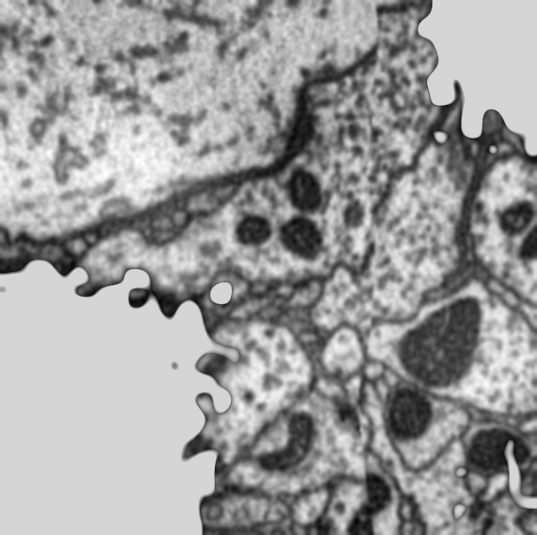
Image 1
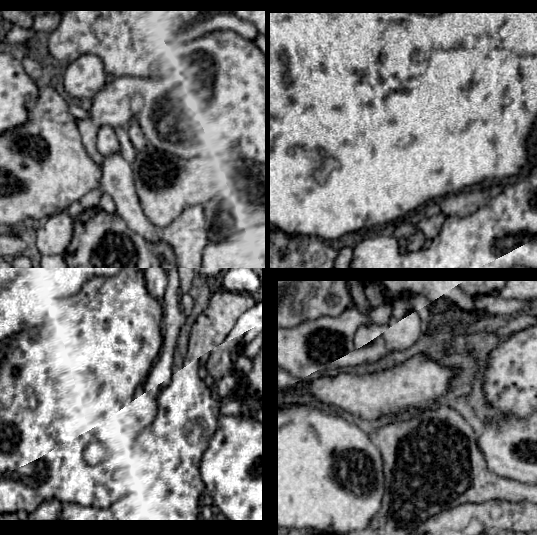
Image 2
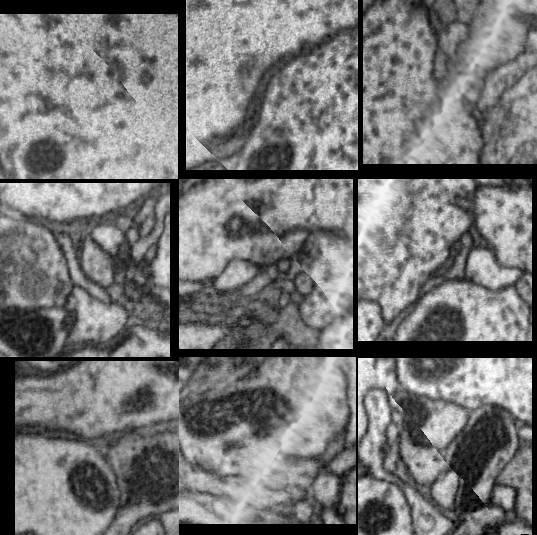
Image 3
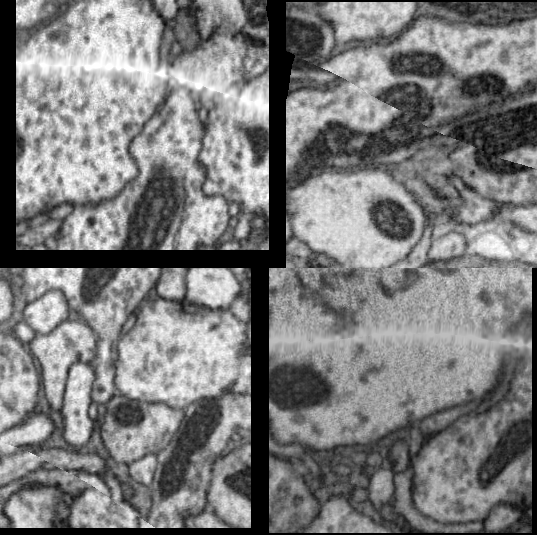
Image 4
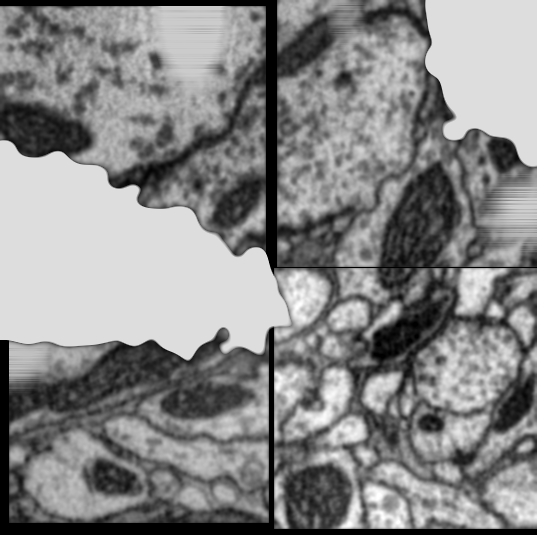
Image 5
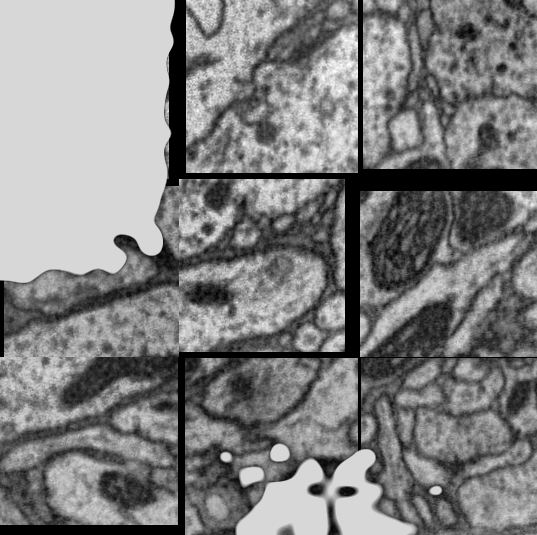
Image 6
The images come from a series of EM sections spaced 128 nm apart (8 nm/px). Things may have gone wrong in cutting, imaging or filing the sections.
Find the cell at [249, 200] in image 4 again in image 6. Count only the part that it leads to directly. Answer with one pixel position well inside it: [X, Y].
[503, 148]

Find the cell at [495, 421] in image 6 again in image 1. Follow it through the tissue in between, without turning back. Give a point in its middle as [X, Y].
[422, 427]

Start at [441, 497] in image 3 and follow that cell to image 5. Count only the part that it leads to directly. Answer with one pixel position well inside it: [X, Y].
[451, 472]

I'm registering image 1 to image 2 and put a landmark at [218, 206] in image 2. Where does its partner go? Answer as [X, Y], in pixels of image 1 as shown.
[469, 449]

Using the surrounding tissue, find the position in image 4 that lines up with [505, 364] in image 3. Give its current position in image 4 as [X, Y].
[219, 366]

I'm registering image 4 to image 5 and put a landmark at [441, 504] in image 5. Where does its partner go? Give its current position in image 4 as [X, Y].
[142, 496]

